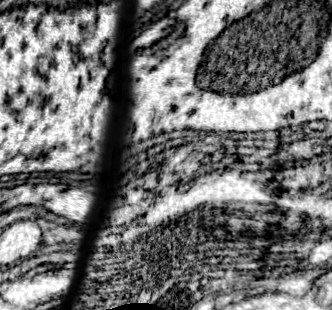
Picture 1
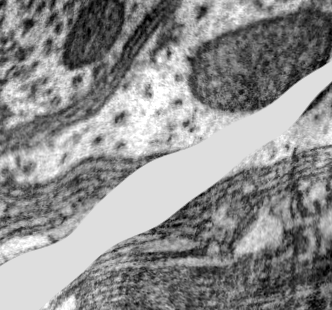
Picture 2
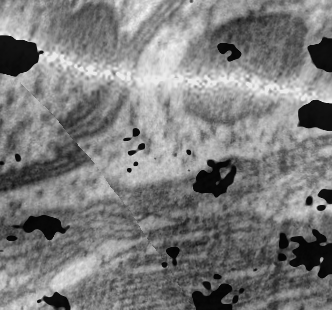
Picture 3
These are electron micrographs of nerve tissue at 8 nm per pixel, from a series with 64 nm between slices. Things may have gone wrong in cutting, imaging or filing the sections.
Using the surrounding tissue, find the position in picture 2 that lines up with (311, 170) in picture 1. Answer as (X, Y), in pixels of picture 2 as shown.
(321, 182)

